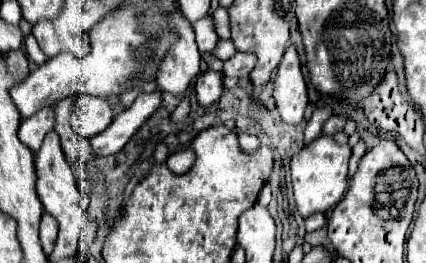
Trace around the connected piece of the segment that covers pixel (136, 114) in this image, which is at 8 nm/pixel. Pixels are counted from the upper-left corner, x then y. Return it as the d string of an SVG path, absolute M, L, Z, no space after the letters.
M159 90L151 94L139 94L129 108L119 110L115 114L107 130L89 138L93 154L95 156L117 154L129 142L129 138L141 128L141 124L159 108L159 102L161 102Z

